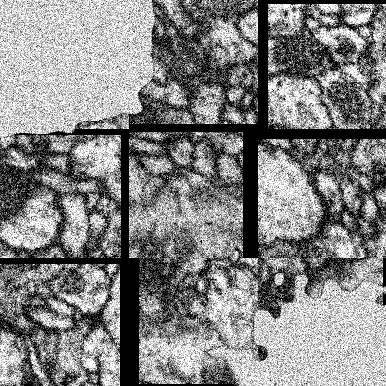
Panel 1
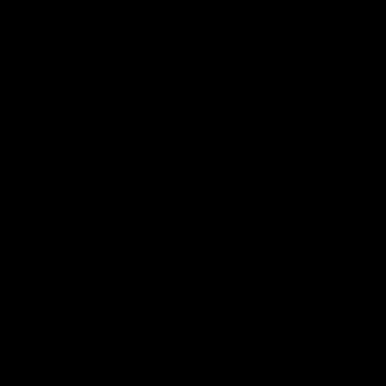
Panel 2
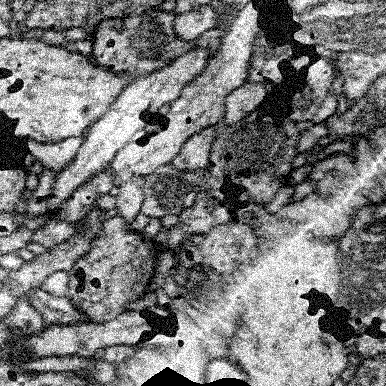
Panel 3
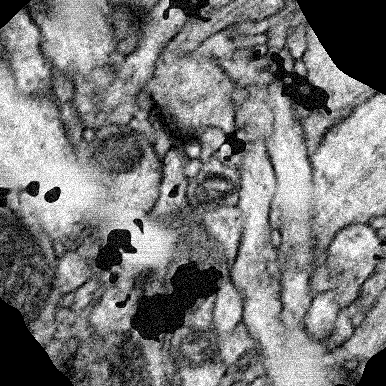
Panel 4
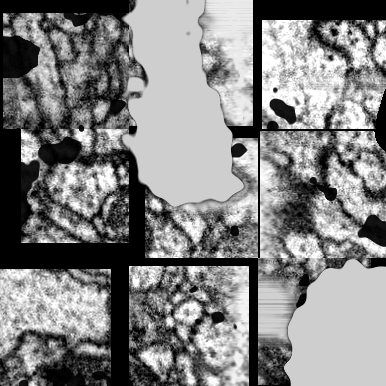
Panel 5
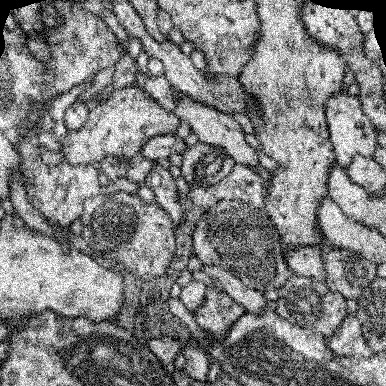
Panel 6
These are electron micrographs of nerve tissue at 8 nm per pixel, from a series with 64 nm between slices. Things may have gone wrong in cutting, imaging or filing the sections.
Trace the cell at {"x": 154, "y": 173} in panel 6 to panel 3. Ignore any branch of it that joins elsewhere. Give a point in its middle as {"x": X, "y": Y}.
{"x": 211, "y": 207}

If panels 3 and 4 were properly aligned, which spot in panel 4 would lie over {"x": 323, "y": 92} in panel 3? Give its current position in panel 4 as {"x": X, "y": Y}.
{"x": 182, "y": 368}

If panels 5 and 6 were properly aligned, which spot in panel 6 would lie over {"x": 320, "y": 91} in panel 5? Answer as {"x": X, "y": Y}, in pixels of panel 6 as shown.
{"x": 316, "y": 80}

